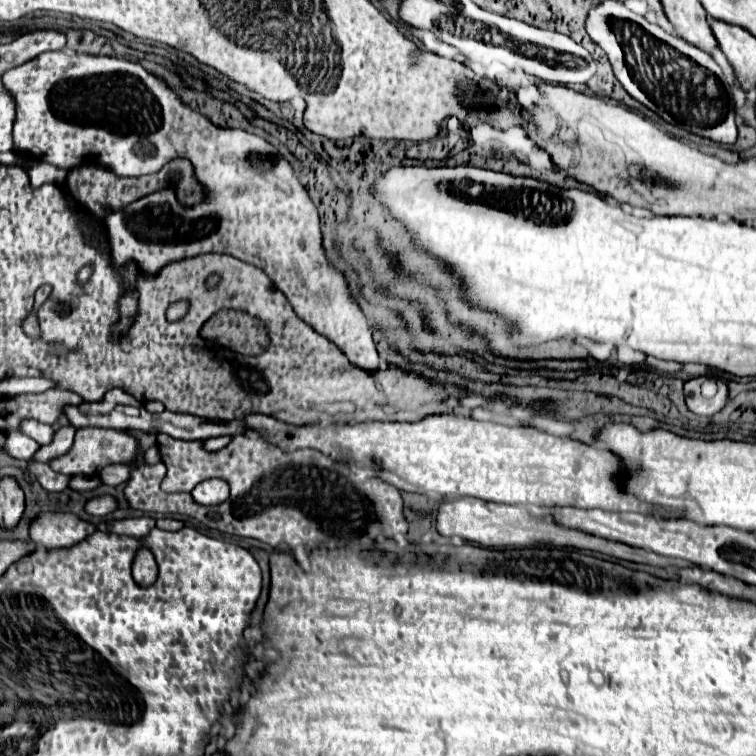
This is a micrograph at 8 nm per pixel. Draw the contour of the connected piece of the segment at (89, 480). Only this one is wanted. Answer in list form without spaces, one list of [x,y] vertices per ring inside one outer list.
[[[76,475],[71,477],[69,487],[79,492],[92,491],[101,485],[101,480],[98,476],[86,477],[84,475]]]

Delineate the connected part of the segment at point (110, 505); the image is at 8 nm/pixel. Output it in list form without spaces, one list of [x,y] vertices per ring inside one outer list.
[[[100,495],[86,502],[85,511],[96,517],[103,517],[116,509],[116,499],[112,495]]]

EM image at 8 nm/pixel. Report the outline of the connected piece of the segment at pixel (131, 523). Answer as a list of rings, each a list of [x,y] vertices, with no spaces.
[[[136,517],[136,519],[120,519],[116,521],[116,531],[120,535],[134,535],[134,537],[146,537],[154,529],[152,517]]]

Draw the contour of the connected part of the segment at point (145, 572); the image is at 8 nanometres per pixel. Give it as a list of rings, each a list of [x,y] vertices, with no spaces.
[[[142,549],[142,551],[136,555],[136,559],[134,559],[132,573],[134,573],[134,579],[136,579],[140,585],[144,585],[144,587],[152,585],[152,583],[156,581],[156,577],[158,577],[158,565],[156,565],[156,561],[154,561],[154,555],[152,555],[150,551]]]

